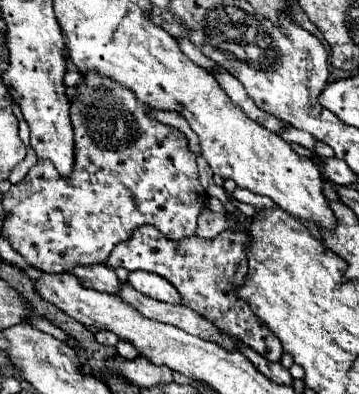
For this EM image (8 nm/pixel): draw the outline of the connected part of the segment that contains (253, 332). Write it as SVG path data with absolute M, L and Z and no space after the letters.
M140 226L132 232L130 240L118 244L110 258L110 268L126 268L126 270L146 270L154 272L162 278L166 278L180 294L182 304L192 308L194 312L202 314L210 322L214 322L220 330L226 330L228 334L234 334L240 342L256 350L258 354L266 356L270 362L278 362L282 356L282 346L274 332L268 330L268 326L246 306L244 300L238 298L236 288L244 284L248 276L248 258L246 258L246 244L250 242L248 234L240 228L224 230L218 234L218 238L206 240L198 236L188 236L182 240L170 240L164 234L160 234L154 226Z

